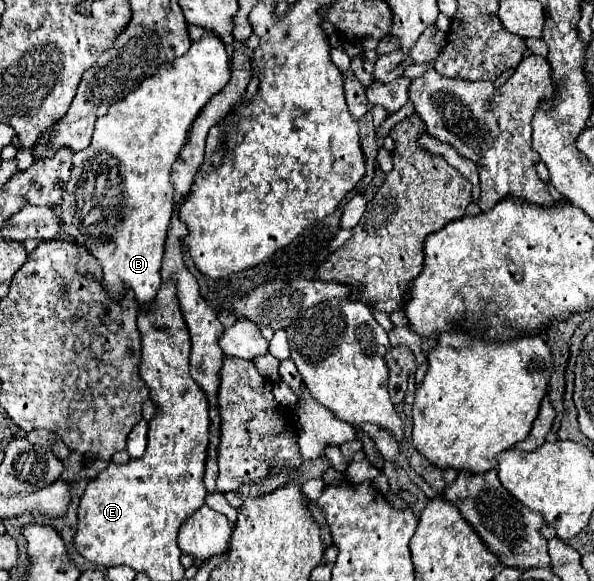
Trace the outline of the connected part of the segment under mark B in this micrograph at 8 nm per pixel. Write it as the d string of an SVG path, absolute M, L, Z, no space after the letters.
M204 35L202 39L192 41L188 53L174 59L172 63L164 63L156 75L144 79L136 91L114 103L104 117L96 119L96 131L92 135L90 147L72 157L72 175L58 207L62 233L72 237L76 245L86 247L98 259L104 273L104 289L108 295L112 295L114 301L122 301L128 289L134 291L134 299L140 311L156 299L162 283L160 267L174 201L170 167L186 143L188 129L198 117L200 109L210 101L212 95L220 93L228 81L230 61L224 43L214 35Z

